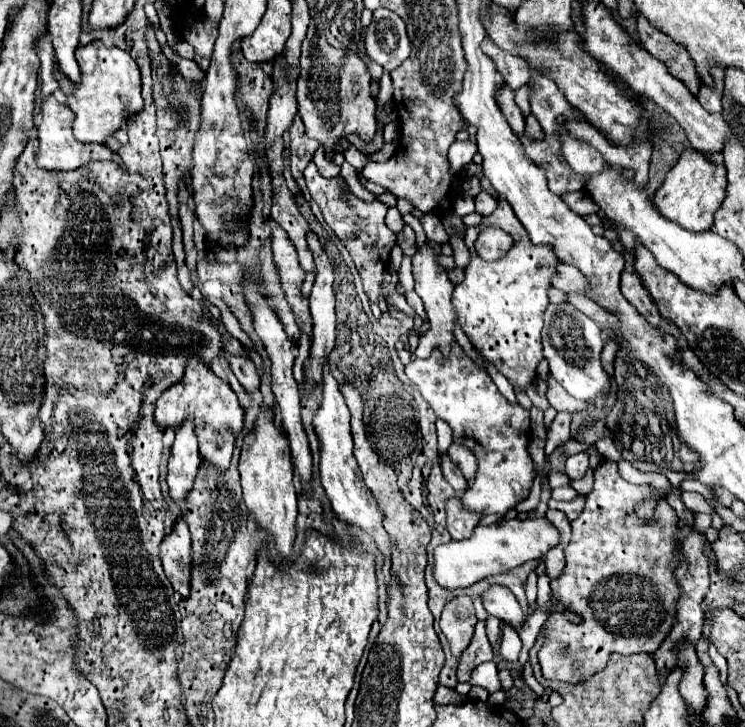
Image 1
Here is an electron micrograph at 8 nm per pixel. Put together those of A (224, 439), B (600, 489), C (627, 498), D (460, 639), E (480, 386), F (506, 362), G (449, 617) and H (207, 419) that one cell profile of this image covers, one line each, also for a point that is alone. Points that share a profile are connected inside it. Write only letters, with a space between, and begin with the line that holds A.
A H
B C
D G
E
F

